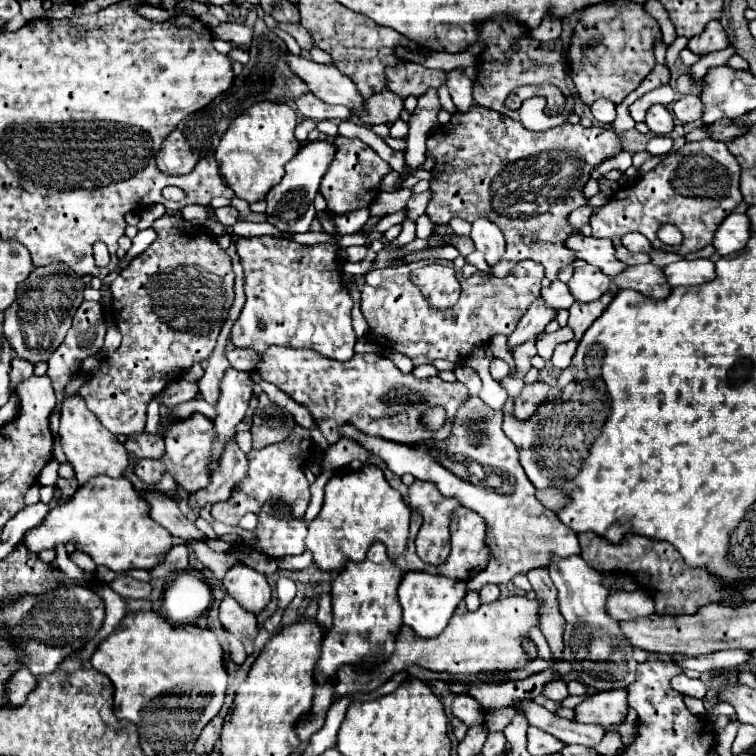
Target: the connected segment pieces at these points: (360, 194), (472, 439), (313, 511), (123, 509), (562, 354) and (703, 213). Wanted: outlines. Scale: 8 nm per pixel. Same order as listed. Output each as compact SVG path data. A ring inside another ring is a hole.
M336 136L332 144L336 146L334 162L324 174L324 182L320 182L320 194L326 198L328 210L334 214L344 214L350 210L370 206L370 202L374 202L380 190L380 180L390 172L390 166L368 144L364 144L358 138Z
M470 396L454 416L454 426L446 440L430 438L430 442L418 442L418 446L404 446L400 442L390 442L386 438L368 436L358 432L350 424L344 424L340 430L342 438L354 440L374 456L382 458L388 470L392 470L396 476L412 474L416 480L432 482L436 484L442 496L458 500L464 508L484 518L488 532L486 544L490 546L492 562L488 562L488 566L482 572L478 572L474 578L470 578L470 582L466 582L466 592L480 590L484 584L508 584L516 574L526 574L528 570L534 568L548 568L554 556L558 558L580 556L576 532L558 522L556 514L538 502L538 498L534 496L536 488L526 478L518 462L518 450L514 442L510 442L510 438L506 438L506 434L502 432L504 414L502 410L498 410L498 414L494 412L496 410L488 408L478 396ZM472 460L484 468L492 468L494 472L504 472L504 476L512 480L512 486L508 486L508 494L500 494L494 488L474 486L472 482L468 482L466 464Z
M335 471L322 472L316 477L316 480L311 484L311 501L303 516L304 522L306 522L307 526L320 512L324 499L324 487L327 484L328 480L330 480L330 478L334 476L334 474L336 474Z
M110 476L90 478L86 484L80 486L80 490L70 498L70 502L52 508L48 518L38 528L28 530L24 542L26 542L28 550L34 554L38 554L46 548L54 548L58 542L74 544L74 546L78 546L78 550L90 554L98 566L106 566L118 574L124 574L132 568L150 570L150 568L158 566L162 562L164 554L168 554L168 550L172 548L170 532L150 518L150 506L146 506L146 500L142 498L142 494L136 492L132 482L126 480L124 476L120 476L120 478L110 478Z
M570 340L570 342L566 342L566 344L558 344L556 350L554 350L554 356L550 358L552 364L554 364L556 368L560 368L560 370L568 368L568 366L570 366L570 360L572 360L572 356L574 356L574 352L576 352L576 346L578 346L576 340Z
M706 138L700 142L688 142L688 146L678 152L686 150L688 156L672 154L654 170L642 174L638 180L626 184L626 188L614 192L614 198L610 198L608 204L600 206L590 216L592 236L610 238L614 242L616 256L628 266L650 262L650 254L628 252L620 242L624 234L640 232L652 242L652 248L662 248L664 244L660 240L656 242L656 230L668 222L676 224L684 240L678 246L670 246L670 252L680 252L682 256L686 256L710 244L714 240L718 222L722 222L722 218L726 218L742 202L740 166L726 144ZM624 226L628 226L626 232Z

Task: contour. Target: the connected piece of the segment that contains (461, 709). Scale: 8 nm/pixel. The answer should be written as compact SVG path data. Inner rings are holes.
M456 694L454 702L452 702L452 714L458 716L466 726L482 724L482 708L468 694Z

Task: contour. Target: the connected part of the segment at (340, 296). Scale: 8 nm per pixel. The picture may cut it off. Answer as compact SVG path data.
M274 236L240 238L236 242L244 266L246 306L232 328L232 342L238 348L254 348L258 354L272 344L310 348L326 358L346 362L354 354L356 332L352 328L352 298L340 276L336 244L312 248Z

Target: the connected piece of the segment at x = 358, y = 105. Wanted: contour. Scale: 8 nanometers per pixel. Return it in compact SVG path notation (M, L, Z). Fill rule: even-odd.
M288 54L288 58L294 74L298 74L298 78L304 80L308 90L322 102L342 104L354 114L364 110L364 100L358 94L354 82L350 82L350 78L346 78L346 74L342 74L334 64L316 64L306 56L294 54Z

